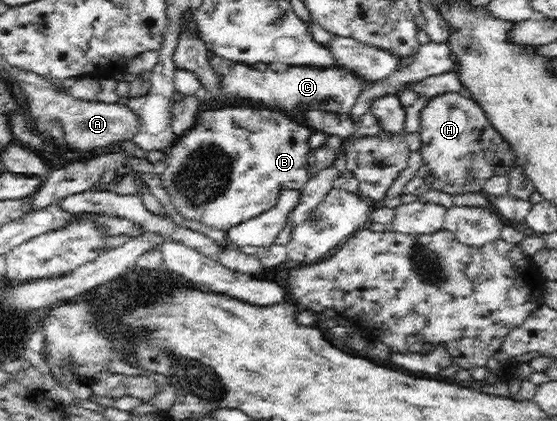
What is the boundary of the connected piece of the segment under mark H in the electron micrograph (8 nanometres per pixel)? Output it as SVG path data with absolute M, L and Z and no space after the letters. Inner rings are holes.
M444 94L432 98L421 112L421 128L418 131L422 140L420 153L424 168L418 172L418 178L408 182L403 194L422 194L429 190L438 190L451 195L482 193L483 185L494 176L508 175L509 171L518 164L513 145L505 139L500 131L492 124L488 111L482 103L470 96Z

